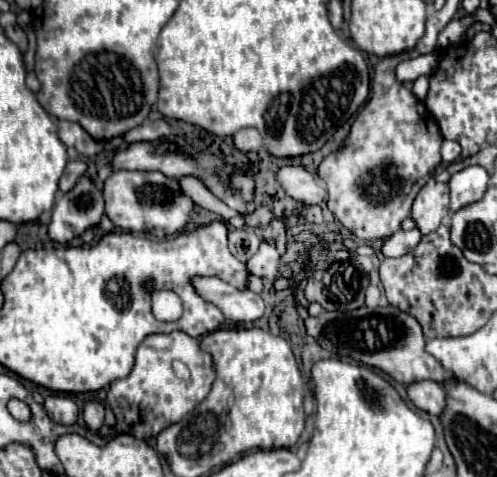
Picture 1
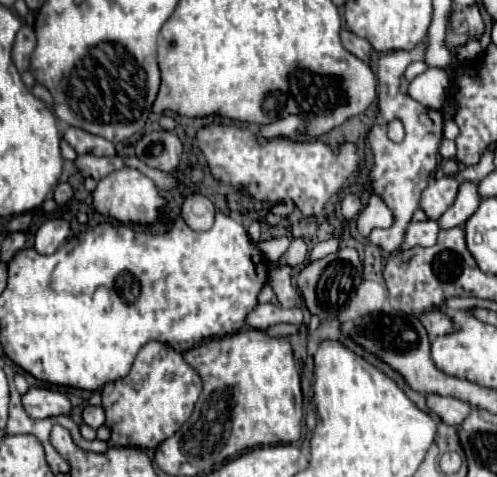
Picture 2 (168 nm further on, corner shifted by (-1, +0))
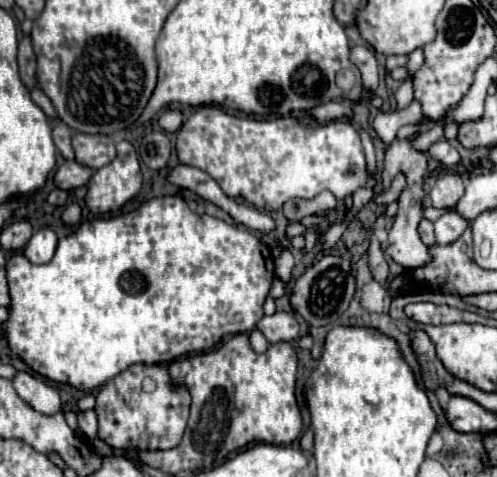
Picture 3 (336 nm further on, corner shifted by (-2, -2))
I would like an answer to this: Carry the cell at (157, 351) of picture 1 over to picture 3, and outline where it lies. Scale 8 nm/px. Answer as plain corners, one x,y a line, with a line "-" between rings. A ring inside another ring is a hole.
137,363
131,369
119,373
101,387
97,393
97,417
99,417
99,437
111,445
115,451
139,449
139,451
159,451
173,449
185,431
189,419
191,393
183,385
173,385
165,365
143,365
-
151,377
155,381
155,391
143,391
143,379

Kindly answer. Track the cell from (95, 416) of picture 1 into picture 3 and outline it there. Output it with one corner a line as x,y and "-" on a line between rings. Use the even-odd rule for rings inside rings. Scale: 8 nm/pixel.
89,409
89,411
81,411
77,417
79,417
79,431
93,441
97,437
97,413

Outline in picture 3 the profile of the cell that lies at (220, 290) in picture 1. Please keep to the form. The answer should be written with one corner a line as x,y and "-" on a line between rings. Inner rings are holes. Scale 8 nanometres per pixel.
277,311
273,315
265,315
259,323
257,329
269,339
269,343
277,341
293,341
299,335
299,323
293,313

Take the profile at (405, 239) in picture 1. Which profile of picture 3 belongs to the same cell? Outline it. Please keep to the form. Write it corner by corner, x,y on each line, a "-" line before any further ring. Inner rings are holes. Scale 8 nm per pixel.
421,219
419,223
419,235
421,235
421,241
425,245
435,245
435,233
433,233
433,223
427,221
427,219

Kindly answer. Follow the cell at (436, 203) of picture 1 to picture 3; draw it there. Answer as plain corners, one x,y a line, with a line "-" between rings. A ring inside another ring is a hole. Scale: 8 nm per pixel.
447,173
435,181
429,191
429,201
435,209
449,209
455,207
457,201
463,197
465,185
457,173

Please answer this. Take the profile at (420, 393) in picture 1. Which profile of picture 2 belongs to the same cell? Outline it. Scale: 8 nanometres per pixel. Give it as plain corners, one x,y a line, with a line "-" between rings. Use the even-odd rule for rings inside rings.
428,395
428,407
446,423
446,425
460,425
472,407
460,399
454,397
442,397
442,395

